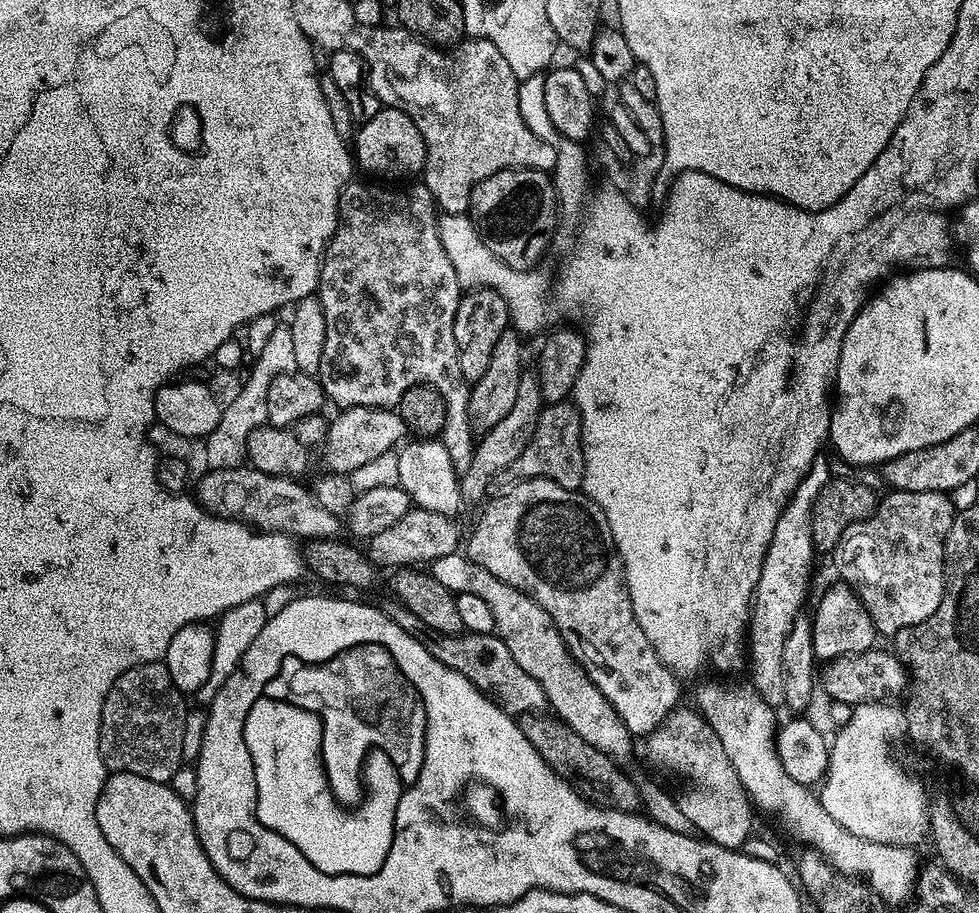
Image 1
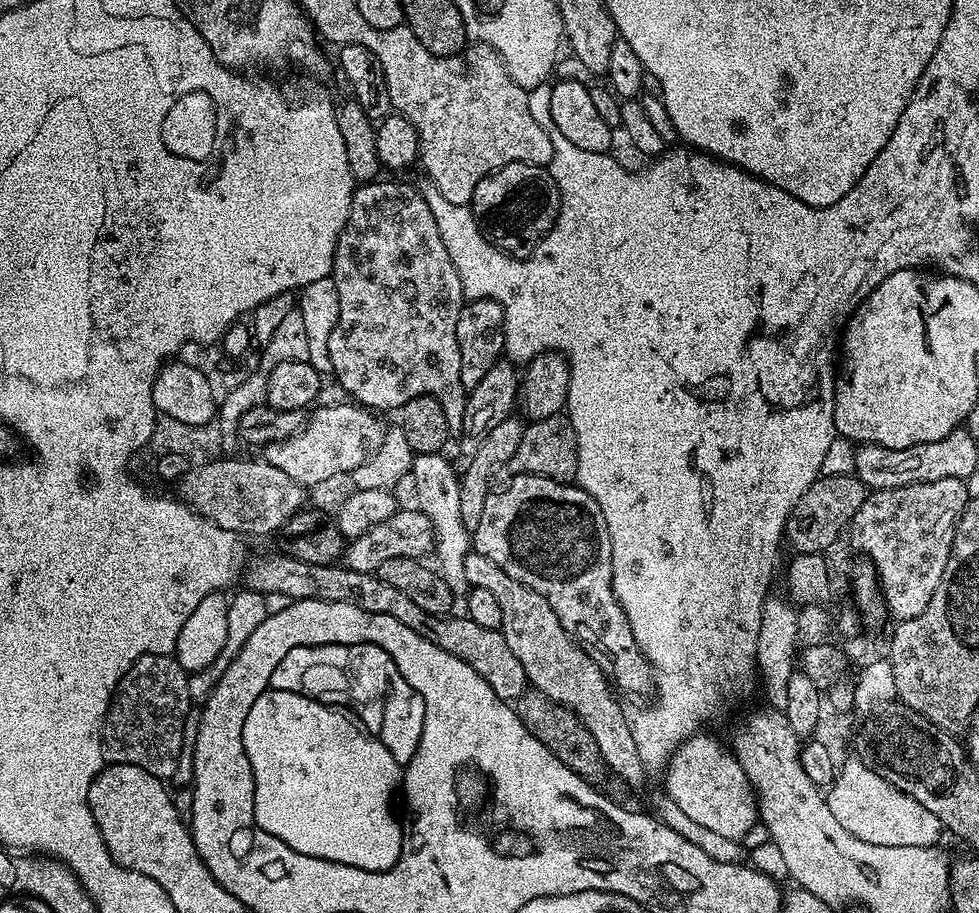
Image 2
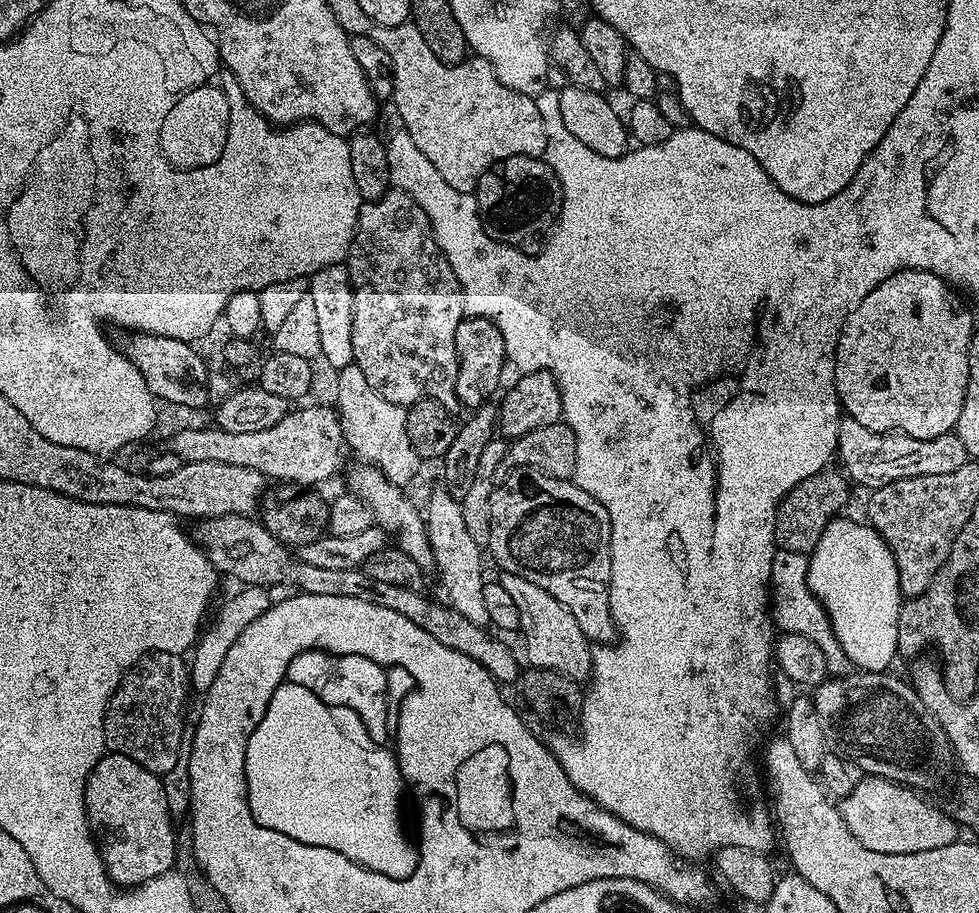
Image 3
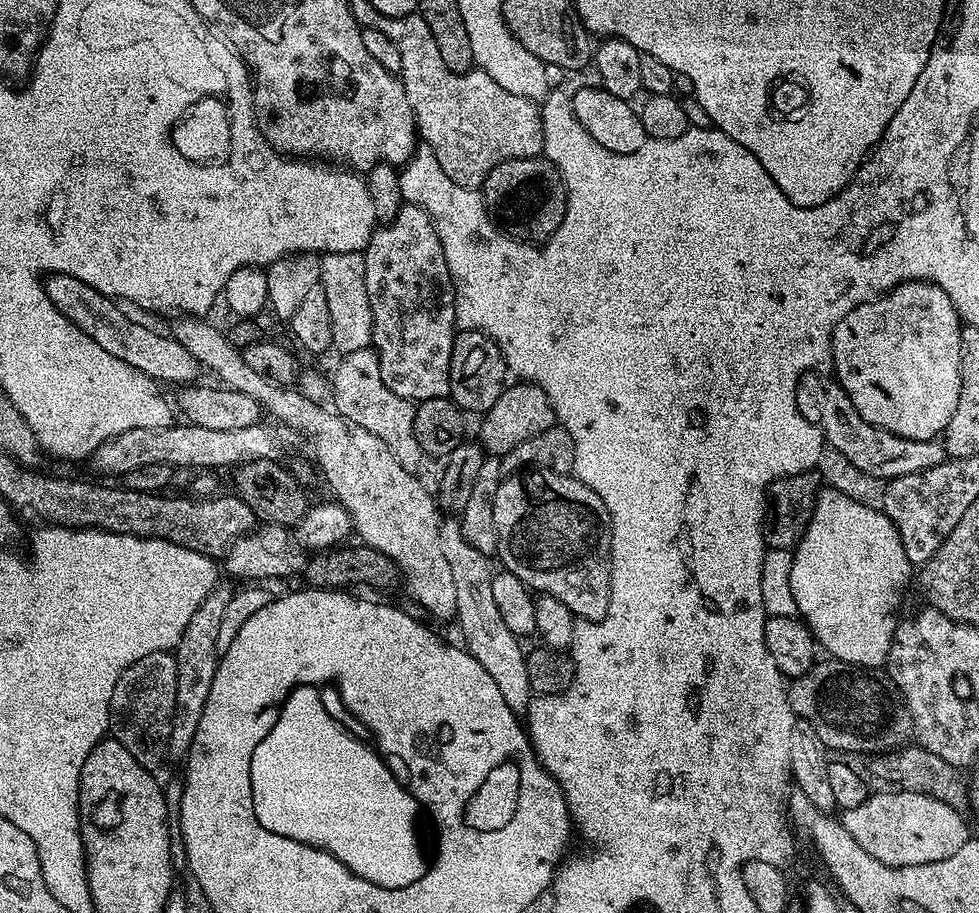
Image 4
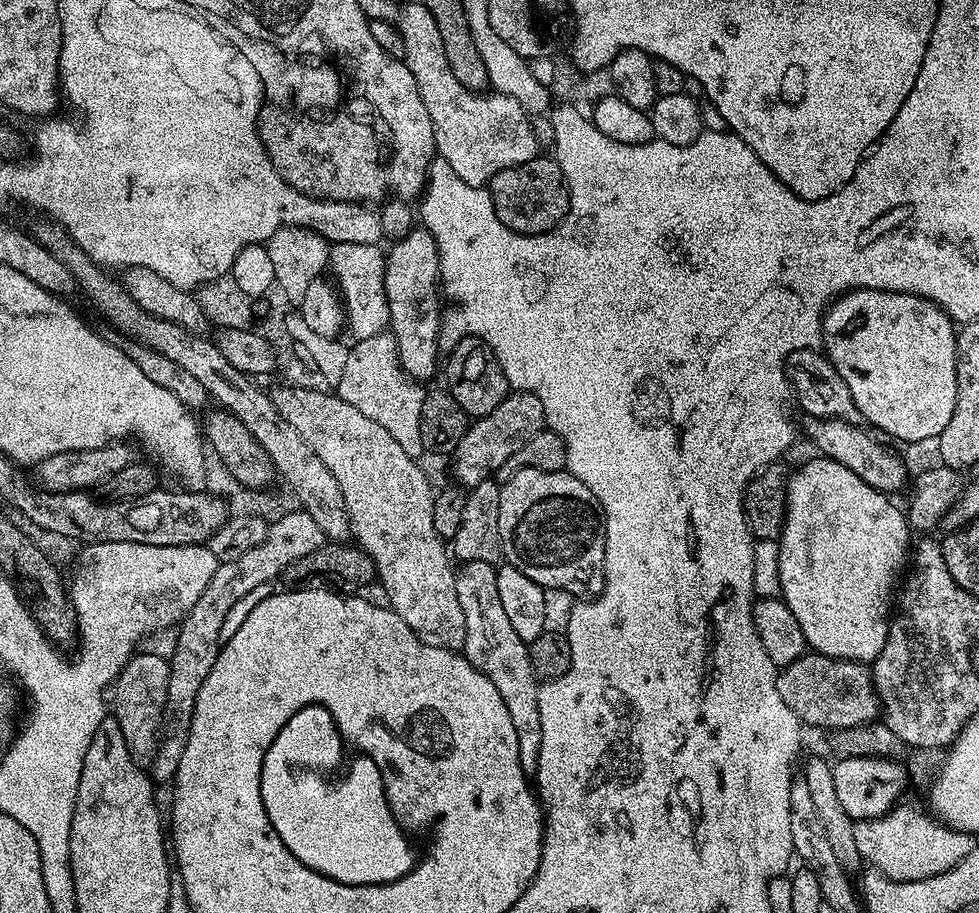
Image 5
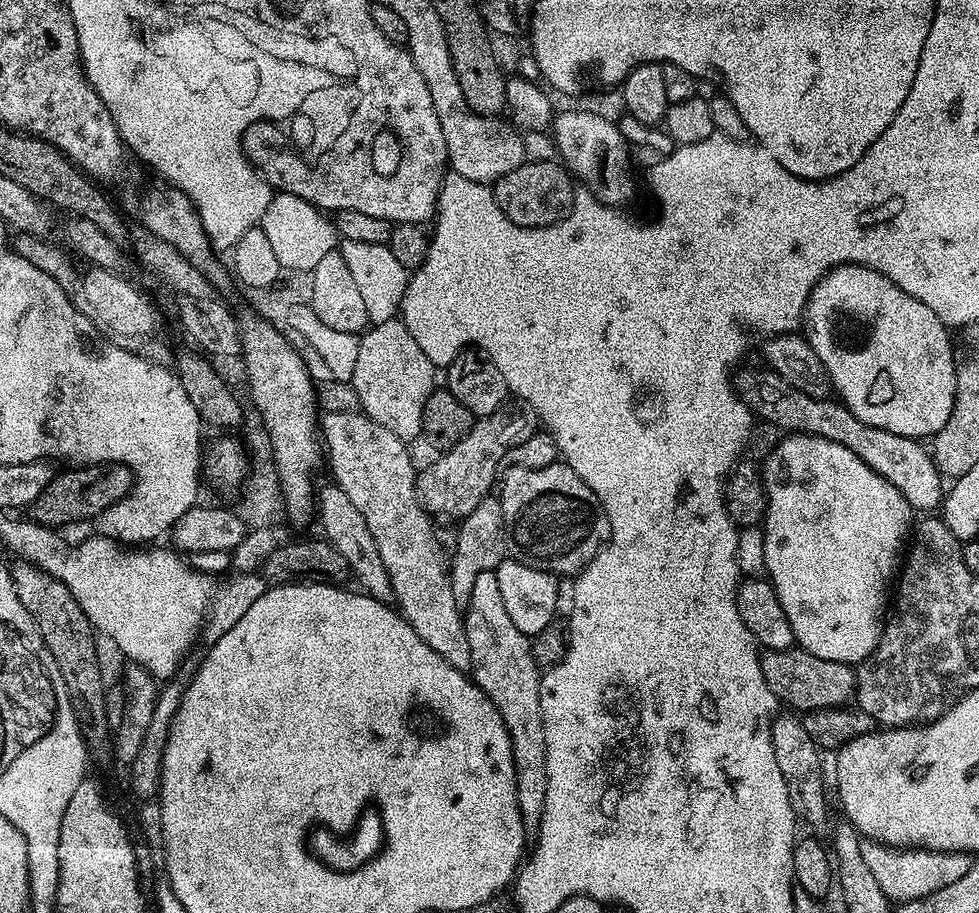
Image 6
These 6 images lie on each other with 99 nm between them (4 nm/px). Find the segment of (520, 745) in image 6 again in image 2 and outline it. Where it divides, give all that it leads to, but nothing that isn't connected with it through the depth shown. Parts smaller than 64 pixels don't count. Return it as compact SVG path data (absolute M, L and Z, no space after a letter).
M439 452L413 455L410 480L416 483L415 507L428 515L430 526L434 530L434 557L436 556L435 563L438 565L439 575L444 577L454 594L460 594L469 587L464 563L470 550L470 534L462 522L460 513L458 472L452 469L452 464L446 457L447 455Z

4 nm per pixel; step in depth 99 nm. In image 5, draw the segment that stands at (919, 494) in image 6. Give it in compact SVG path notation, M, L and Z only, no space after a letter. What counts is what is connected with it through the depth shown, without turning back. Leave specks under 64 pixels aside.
M804 416L804 428L802 424L802 432L808 435L808 440L817 449L815 450L819 455L824 456L827 460L834 462L842 462L842 466L846 466L846 470L854 470L854 474L858 474L858 478L862 478L862 482L866 482L870 486L877 488L879 492L887 492L889 494L896 494L895 492L903 486L907 485L910 480L908 476L908 468L904 465L904 460L898 453L891 453L884 450L866 431L862 430L857 424L850 424L845 420L823 420L817 416Z

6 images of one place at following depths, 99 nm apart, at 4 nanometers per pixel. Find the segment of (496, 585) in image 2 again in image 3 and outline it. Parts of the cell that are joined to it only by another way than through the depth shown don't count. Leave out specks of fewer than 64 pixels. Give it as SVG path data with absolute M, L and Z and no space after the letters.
M501 571L498 576L500 585L508 591L510 598L514 598L514 606L518 606L520 618L519 635L524 635L524 656L531 667L545 668L556 672L560 676L567 676L569 680L584 682L592 674L593 645L582 634L582 626L574 622L574 614L554 594L542 590L542 586L534 586L524 576L517 572Z

